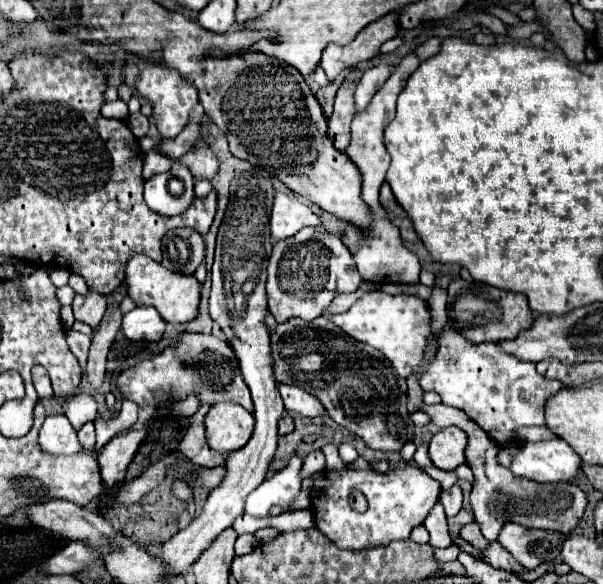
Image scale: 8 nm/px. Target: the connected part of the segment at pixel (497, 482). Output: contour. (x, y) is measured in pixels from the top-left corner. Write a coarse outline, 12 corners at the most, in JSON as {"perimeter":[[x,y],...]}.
{"perimeter":[[421,405],[437,427],[469,435],[471,507],[487,541],[509,519],[569,535],[587,497],[503,469],[468,415]]}

